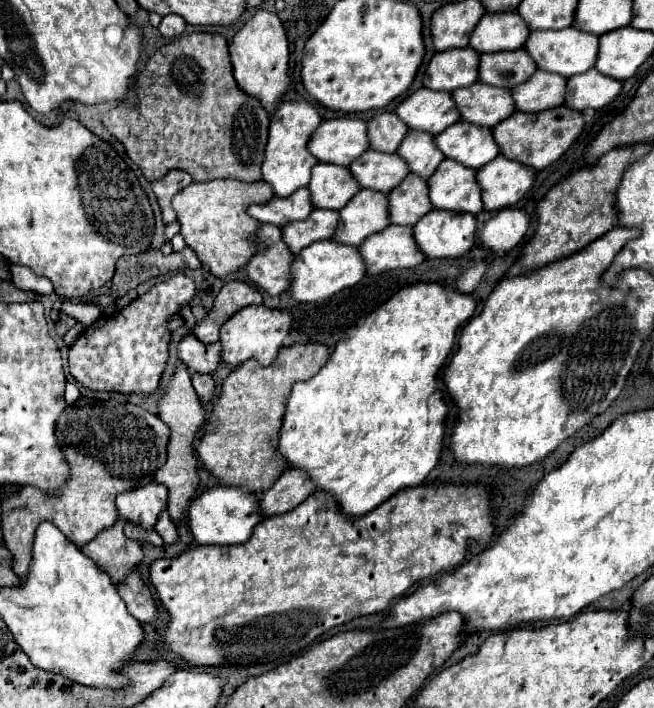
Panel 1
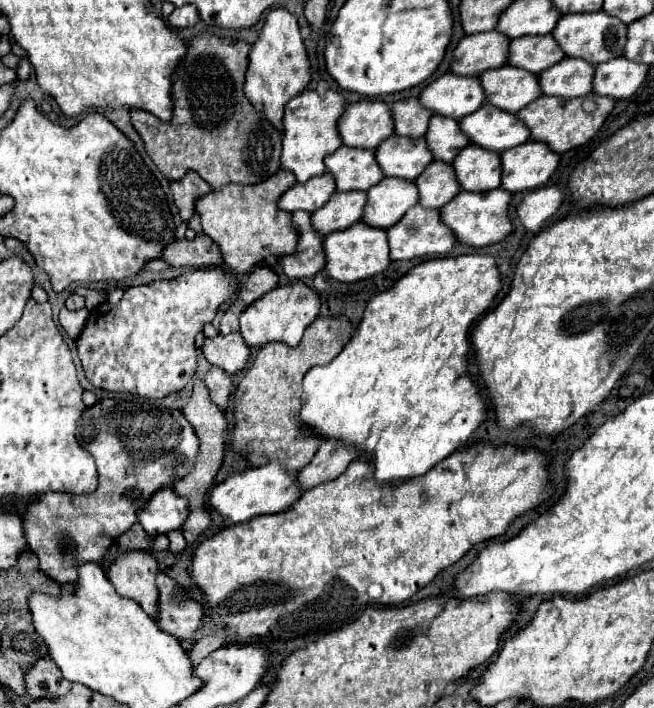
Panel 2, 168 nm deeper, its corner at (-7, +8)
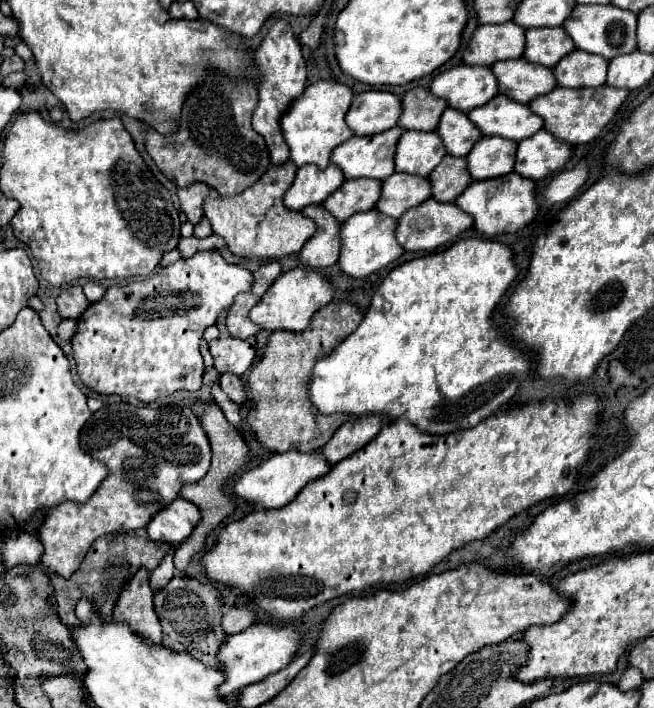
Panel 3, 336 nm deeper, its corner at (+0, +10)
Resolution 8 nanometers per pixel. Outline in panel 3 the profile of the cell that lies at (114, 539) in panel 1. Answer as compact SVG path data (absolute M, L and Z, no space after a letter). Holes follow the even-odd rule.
M138 568L130 582L122 588L114 606L114 616L128 620L134 632L140 632L142 636L148 636L152 642L160 644L162 628L154 612L152 596L150 572L146 568Z

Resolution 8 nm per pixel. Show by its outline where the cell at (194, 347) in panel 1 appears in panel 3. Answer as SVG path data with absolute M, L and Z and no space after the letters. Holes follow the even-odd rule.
M216 338L208 342L210 354L214 358L214 368L218 374L230 372L242 376L256 358L256 338Z

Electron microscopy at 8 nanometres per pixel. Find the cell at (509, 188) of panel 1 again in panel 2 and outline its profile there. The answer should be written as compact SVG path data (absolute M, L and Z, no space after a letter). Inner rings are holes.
M529 140L521 146L505 150L503 160L503 182L501 186L509 192L525 192L543 186L557 170L561 156L555 154L547 144Z

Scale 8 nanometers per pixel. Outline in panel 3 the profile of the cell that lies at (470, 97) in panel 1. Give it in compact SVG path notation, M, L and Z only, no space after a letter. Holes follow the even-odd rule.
M506 60L492 64L492 72L498 82L498 94L508 96L514 102L528 104L536 96L548 94L556 88L552 70L538 64L524 64L524 60Z

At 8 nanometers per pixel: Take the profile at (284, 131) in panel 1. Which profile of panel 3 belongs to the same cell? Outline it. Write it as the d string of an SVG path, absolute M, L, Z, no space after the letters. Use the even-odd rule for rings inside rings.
M316 82L310 84L302 96L298 96L290 108L280 118L280 128L284 140L290 148L290 160L302 168L306 164L316 164L324 170L330 162L330 152L352 136L352 130L344 122L344 114L348 112L352 102L352 90L340 82Z

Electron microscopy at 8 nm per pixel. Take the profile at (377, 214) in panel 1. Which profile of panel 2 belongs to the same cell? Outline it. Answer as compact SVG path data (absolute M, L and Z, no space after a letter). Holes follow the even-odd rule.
M383 178L379 184L369 188L363 222L375 228L391 228L401 216L419 202L415 182L403 178Z

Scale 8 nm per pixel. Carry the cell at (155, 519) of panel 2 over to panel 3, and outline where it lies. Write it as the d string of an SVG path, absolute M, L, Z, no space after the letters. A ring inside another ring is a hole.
M176 498L168 504L168 508L164 506L160 512L156 512L150 518L146 532L148 532L150 540L180 544L190 536L192 528L198 524L198 520L200 520L198 508L192 506L184 498Z

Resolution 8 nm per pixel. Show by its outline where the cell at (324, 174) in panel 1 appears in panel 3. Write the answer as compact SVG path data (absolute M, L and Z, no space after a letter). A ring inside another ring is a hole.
M396 126L376 136L352 136L332 152L330 160L342 170L346 180L384 180L394 172L394 146L402 132Z

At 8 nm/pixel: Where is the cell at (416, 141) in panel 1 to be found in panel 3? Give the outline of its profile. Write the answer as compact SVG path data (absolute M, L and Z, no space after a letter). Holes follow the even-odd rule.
M454 108L444 110L436 132L440 134L450 156L466 156L472 144L480 138L476 126L468 120L468 116Z

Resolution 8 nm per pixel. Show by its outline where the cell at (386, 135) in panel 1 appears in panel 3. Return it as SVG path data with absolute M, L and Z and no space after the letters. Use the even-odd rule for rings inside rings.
M412 88L402 98L402 116L398 126L404 130L434 130L440 114L444 112L446 102L442 98L432 96L424 88Z

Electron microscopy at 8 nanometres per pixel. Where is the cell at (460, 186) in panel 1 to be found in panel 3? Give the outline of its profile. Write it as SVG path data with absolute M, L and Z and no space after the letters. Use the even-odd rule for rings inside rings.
M482 136L466 154L466 164L472 180L498 178L512 172L516 144L498 136Z

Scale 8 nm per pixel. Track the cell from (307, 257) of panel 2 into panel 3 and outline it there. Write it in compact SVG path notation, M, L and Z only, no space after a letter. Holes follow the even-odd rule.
M320 204L306 206L300 212L316 224L314 236L298 254L300 264L318 270L336 264L336 252L340 252L340 226L336 224L336 220L332 220L332 216L328 216L328 212L324 212Z

